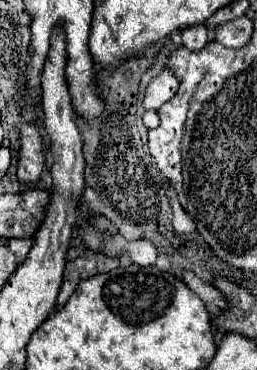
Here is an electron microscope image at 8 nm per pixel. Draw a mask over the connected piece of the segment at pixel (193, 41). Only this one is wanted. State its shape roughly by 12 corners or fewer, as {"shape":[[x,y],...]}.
{"shape":[[193,25],[183,31],[183,45],[199,51],[209,41],[205,25]]}

